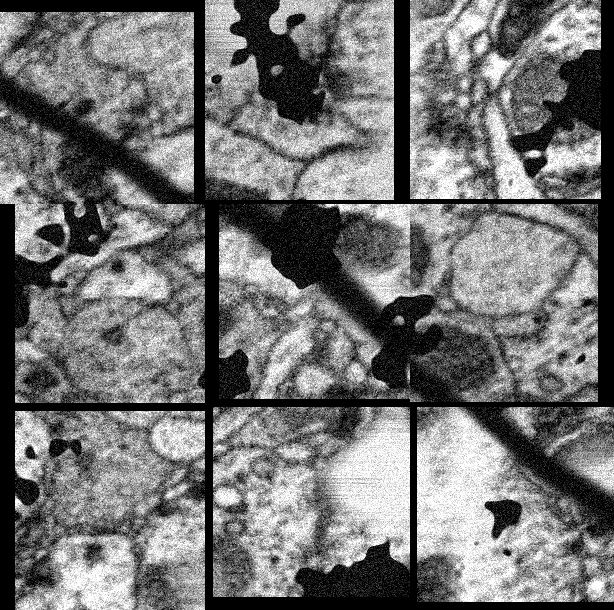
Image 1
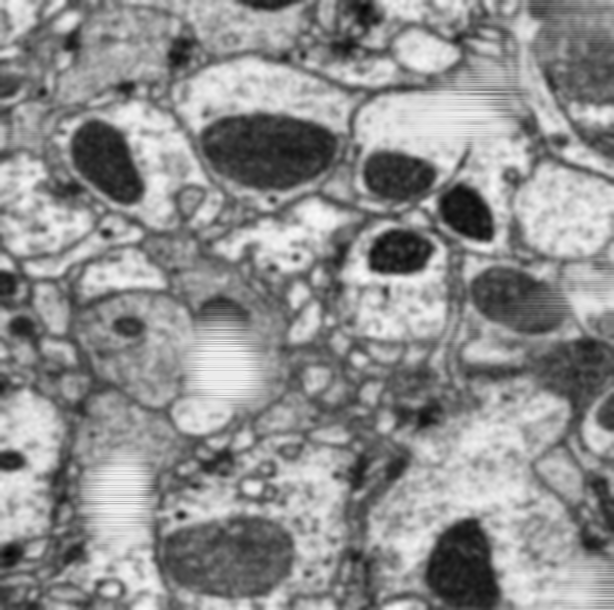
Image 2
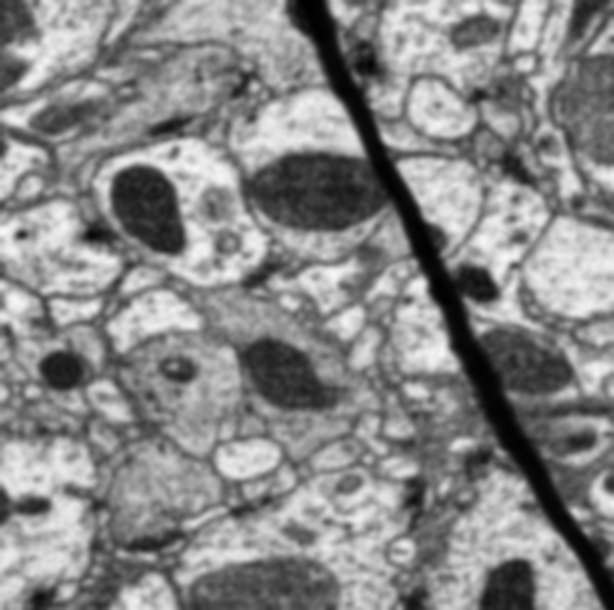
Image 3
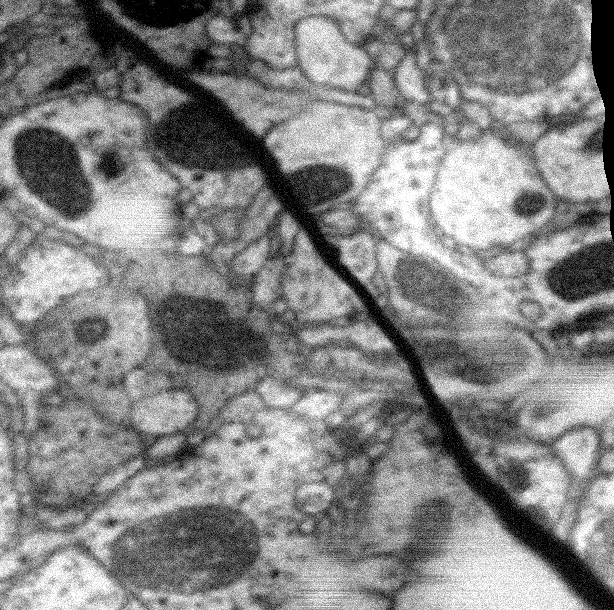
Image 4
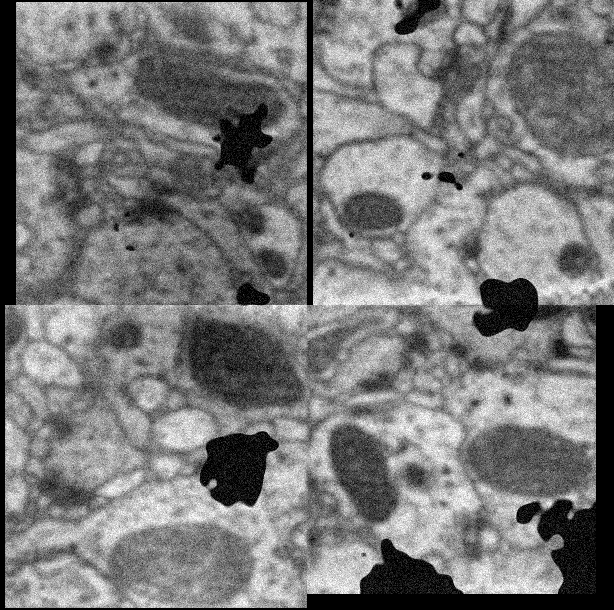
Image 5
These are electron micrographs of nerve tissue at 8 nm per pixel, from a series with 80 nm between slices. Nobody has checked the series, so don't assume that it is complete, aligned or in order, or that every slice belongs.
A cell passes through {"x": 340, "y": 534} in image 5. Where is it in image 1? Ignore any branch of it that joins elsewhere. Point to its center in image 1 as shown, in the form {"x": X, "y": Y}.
{"x": 125, "y": 276}

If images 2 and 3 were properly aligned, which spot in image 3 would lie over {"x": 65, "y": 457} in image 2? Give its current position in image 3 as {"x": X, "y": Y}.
{"x": 99, "y": 500}

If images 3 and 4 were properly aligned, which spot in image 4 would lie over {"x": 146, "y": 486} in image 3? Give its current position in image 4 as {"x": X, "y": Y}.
{"x": 62, "y": 447}

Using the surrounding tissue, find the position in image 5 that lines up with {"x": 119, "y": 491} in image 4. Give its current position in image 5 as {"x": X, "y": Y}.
{"x": 125, "y": 497}

